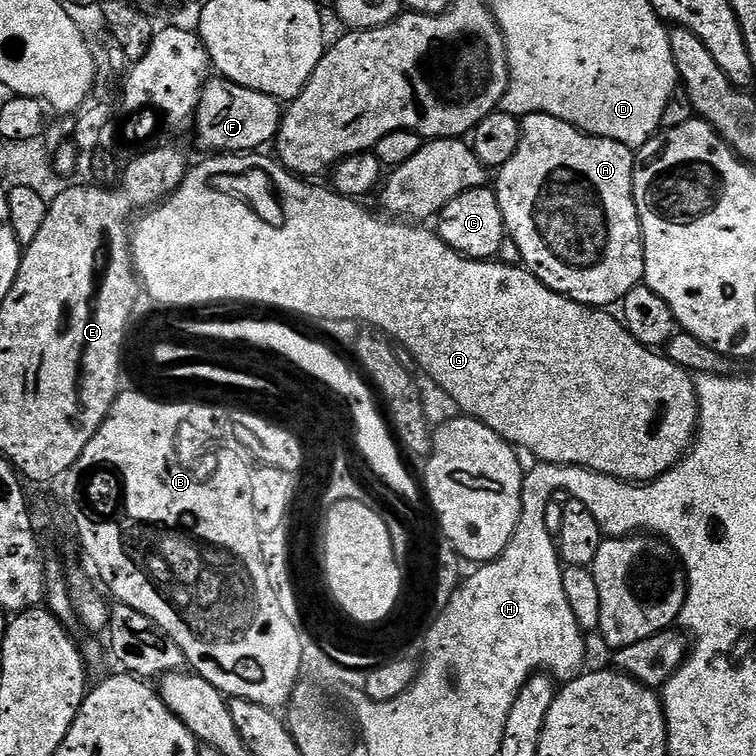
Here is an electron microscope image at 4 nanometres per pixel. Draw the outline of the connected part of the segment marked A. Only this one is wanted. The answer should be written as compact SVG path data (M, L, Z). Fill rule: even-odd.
M529 112L527 116L520 120L520 141L514 150L514 154L504 163L504 167L499 169L500 176L494 180L494 191L498 198L498 206L502 210L502 218L507 235L516 243L516 248L520 251L523 267L538 277L544 285L566 298L570 298L579 304L589 304L591 308L607 309L608 304L619 305L630 290L634 290L637 284L644 279L644 243L640 233L640 223L638 222L638 210L632 197L632 169L634 167L633 149L627 148L624 144L619 144L613 140L607 140L601 136L589 136L588 133L575 128L573 124L562 122L545 112Z

